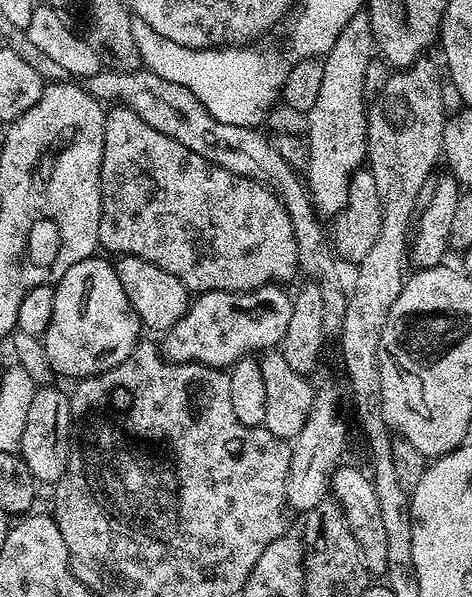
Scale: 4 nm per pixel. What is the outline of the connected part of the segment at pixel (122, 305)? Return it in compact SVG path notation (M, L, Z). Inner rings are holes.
M101 256L83 260L75 264L75 268L67 268L65 275L55 283L55 308L51 312L51 324L47 324L45 329L43 343L45 342L45 358L49 361L50 368L65 378L90 378L115 368L115 364L123 364L143 334L139 316L135 308L131 308L123 292L123 284L119 284L114 263L104 260L109 261Z

